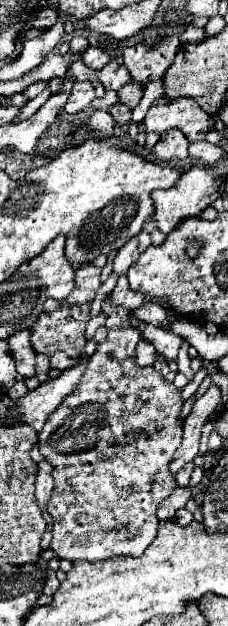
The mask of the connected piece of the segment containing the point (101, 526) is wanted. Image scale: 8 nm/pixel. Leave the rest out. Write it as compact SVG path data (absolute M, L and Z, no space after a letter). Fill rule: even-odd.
M107 301L103 303L103 309L107 309L107 339L97 347L97 355L89 359L87 377L83 377L79 389L47 417L47 423L39 433L41 455L55 467L55 487L47 507L53 517L51 549L67 561L101 561L115 555L139 557L157 535L157 507L177 487L169 473L169 461L179 447L183 433L183 421L179 421L183 407L181 389L167 383L153 367L139 367L135 363L135 347L141 339L141 331L129 323L129 311L119 311ZM107 431L109 437L113 437L113 443L105 445Z

